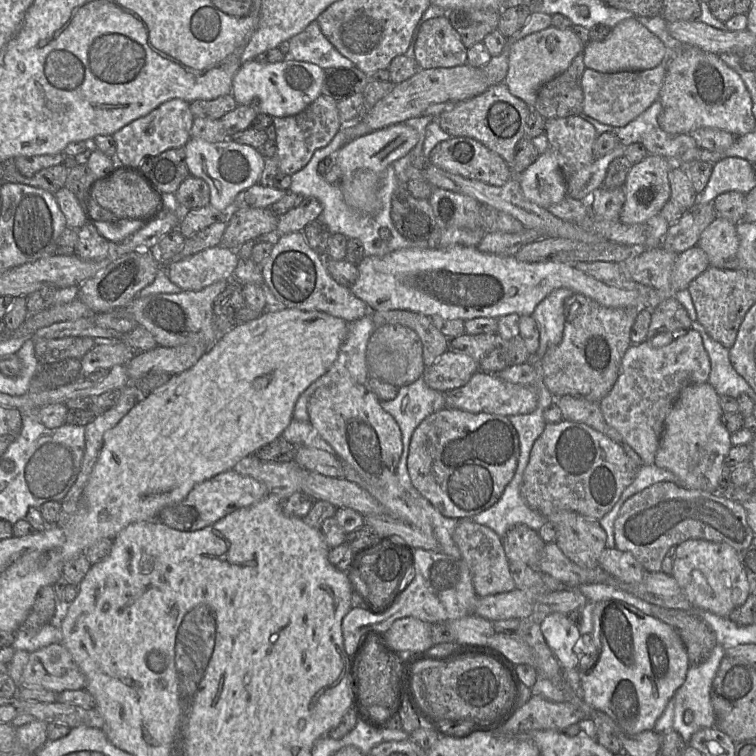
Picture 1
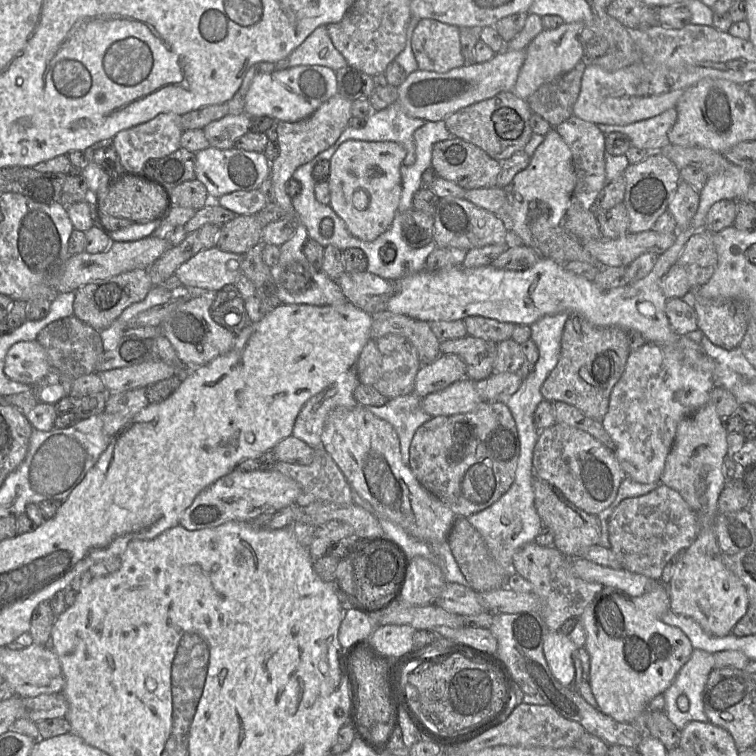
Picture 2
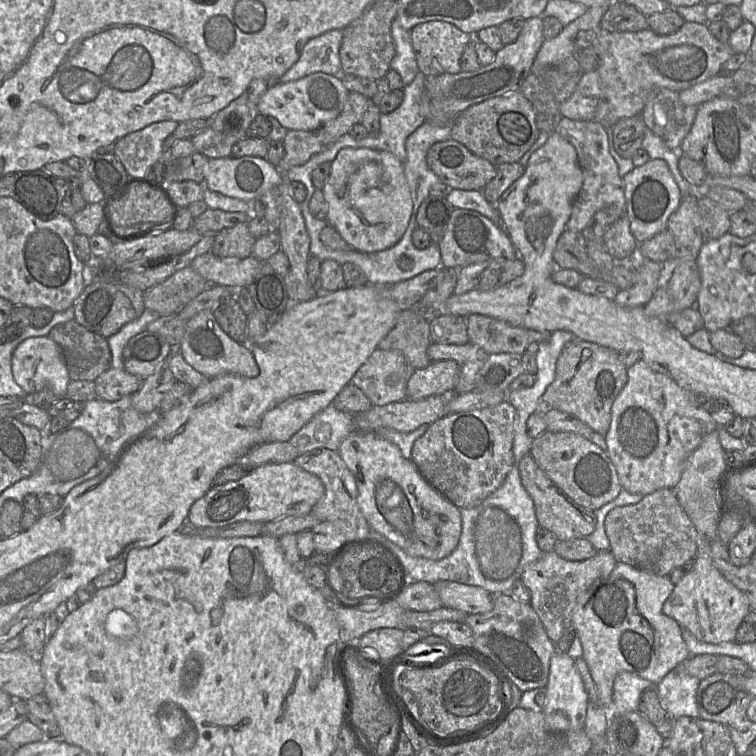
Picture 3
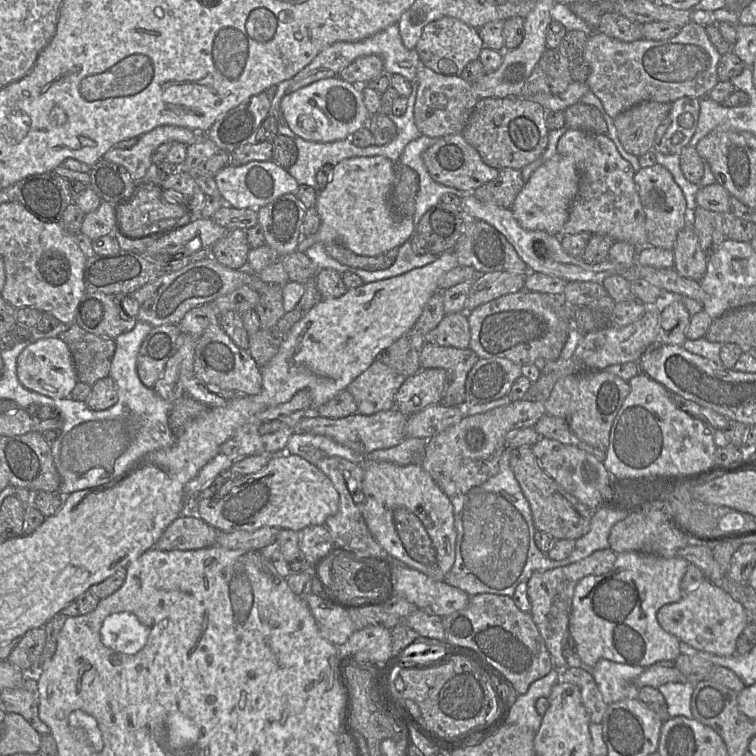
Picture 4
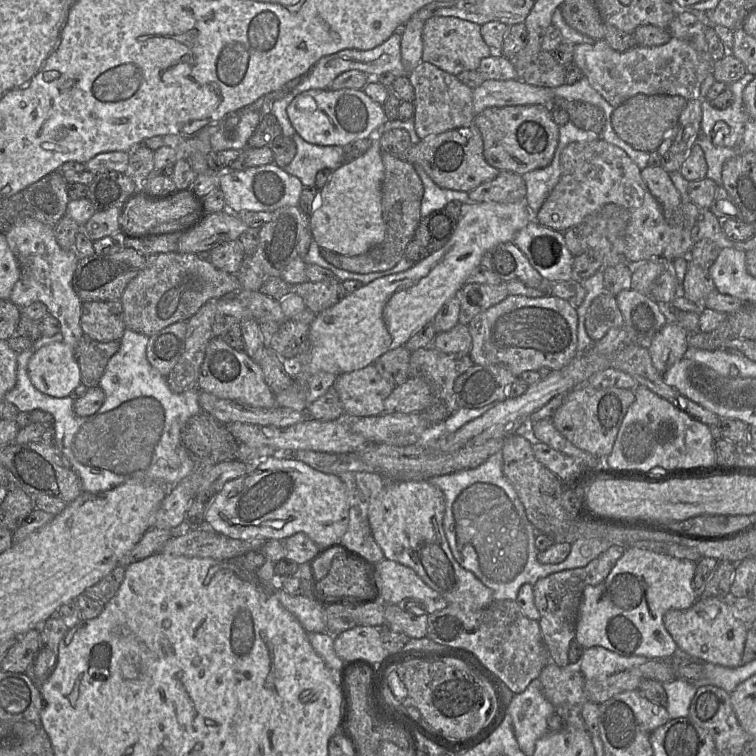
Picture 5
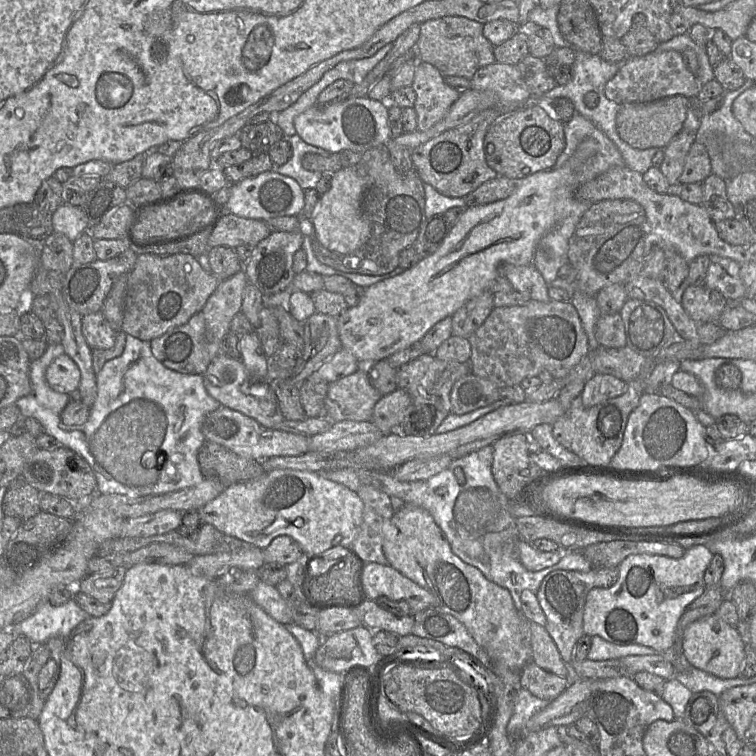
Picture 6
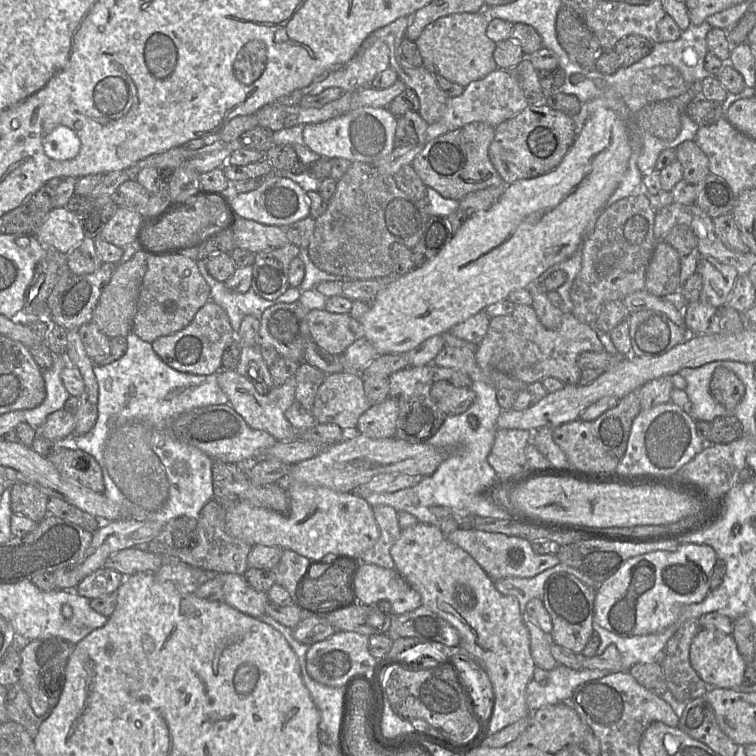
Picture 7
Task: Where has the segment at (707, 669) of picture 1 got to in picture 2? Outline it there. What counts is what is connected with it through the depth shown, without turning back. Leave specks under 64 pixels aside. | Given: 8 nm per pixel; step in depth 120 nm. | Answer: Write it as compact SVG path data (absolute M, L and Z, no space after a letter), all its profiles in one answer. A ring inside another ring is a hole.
M694 649L689 660L663 693L665 713L680 731L690 721L709 722L704 711L703 692L713 669L713 655L701 649ZM680 695L685 695L689 700L687 711L680 711L677 706L677 698Z

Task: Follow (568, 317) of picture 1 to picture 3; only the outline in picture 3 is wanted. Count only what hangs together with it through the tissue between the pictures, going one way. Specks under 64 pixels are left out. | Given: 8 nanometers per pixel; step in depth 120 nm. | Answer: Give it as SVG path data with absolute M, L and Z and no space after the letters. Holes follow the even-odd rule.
M574 338L563 347L558 357L555 377L541 396L541 408L553 408L573 415L605 436L612 404L627 382L627 368L619 355L611 348Z

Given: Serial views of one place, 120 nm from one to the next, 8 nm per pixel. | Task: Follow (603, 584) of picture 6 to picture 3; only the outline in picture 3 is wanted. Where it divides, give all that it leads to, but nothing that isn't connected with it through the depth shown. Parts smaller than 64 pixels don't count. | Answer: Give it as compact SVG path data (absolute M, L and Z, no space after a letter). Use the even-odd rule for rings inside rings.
M550 551L543 553L538 560L524 567L520 580L529 590L530 604L554 645L571 623L572 613L580 594L597 580L607 578L616 563L610 551L598 551L595 556L584 561L566 560L554 551Z

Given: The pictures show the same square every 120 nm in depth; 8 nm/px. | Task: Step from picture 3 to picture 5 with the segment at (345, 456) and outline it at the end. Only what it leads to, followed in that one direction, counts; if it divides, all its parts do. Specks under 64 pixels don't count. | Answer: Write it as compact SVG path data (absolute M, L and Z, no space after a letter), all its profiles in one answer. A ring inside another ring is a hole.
M387 481L382 492L369 505L368 520L372 536L386 559L411 568L427 586L439 593L448 605L459 605L464 610L482 609L494 600L492 591L454 559L443 531L444 511L444 496L429 481Z

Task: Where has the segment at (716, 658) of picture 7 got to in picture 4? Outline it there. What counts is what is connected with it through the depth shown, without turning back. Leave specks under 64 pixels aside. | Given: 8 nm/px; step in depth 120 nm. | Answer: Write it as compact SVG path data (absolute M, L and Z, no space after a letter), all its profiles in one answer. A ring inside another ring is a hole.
M705 578L695 590L685 592L680 601L663 605L657 613L657 620L666 632L699 651L733 656L737 653L737 639L750 616L740 602Z

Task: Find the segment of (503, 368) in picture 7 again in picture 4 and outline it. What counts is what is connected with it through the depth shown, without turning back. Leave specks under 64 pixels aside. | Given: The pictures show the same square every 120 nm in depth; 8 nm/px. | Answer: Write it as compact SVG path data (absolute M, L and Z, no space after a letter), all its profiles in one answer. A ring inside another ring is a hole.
M520 290L491 300L475 308L468 315L470 328L469 347L478 355L479 359L502 357L518 365L534 364L536 359L555 361L559 358L571 329L569 320L562 320L544 304L544 297L550 294Z

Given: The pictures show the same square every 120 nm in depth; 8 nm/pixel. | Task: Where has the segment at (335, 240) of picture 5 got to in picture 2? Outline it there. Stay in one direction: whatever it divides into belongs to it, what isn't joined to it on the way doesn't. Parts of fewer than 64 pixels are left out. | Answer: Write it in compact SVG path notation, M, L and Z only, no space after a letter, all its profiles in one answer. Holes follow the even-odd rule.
M347 140L329 160L329 205L353 236L373 241L392 225L402 194L400 168L405 157L406 150L396 142Z

